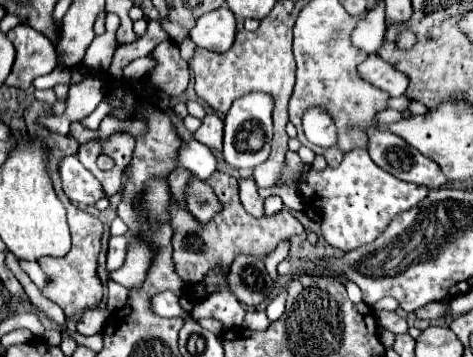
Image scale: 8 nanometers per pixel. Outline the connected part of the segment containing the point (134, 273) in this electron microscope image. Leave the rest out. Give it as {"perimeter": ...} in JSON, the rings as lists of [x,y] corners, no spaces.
{"perimeter":[[[132,242],[128,248],[128,256],[126,262],[120,270],[112,272],[110,278],[122,286],[126,286],[128,290],[132,290],[134,286],[140,286],[142,278],[146,278],[146,266],[150,264],[150,258],[154,256],[154,250],[148,242]]]}

